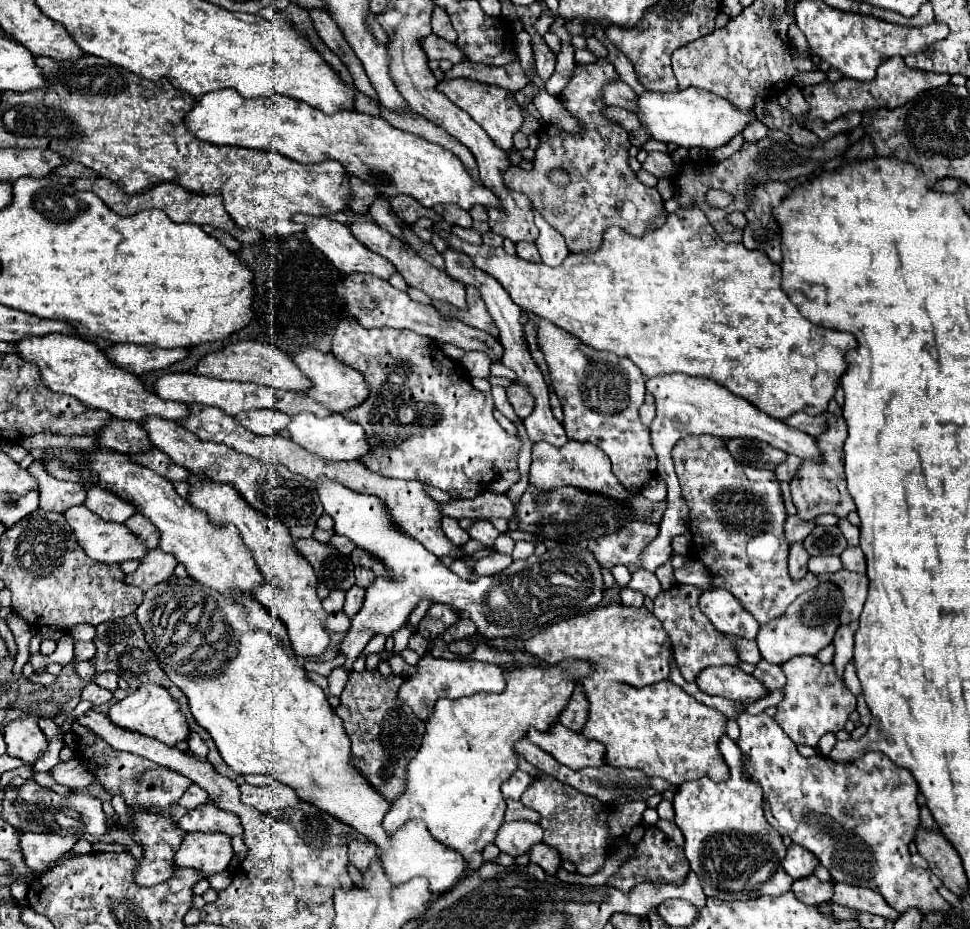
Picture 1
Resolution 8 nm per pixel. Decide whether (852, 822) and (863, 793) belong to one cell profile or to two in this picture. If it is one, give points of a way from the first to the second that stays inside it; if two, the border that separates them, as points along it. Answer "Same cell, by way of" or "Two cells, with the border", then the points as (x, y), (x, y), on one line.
Same cell, by way of (848, 806)

